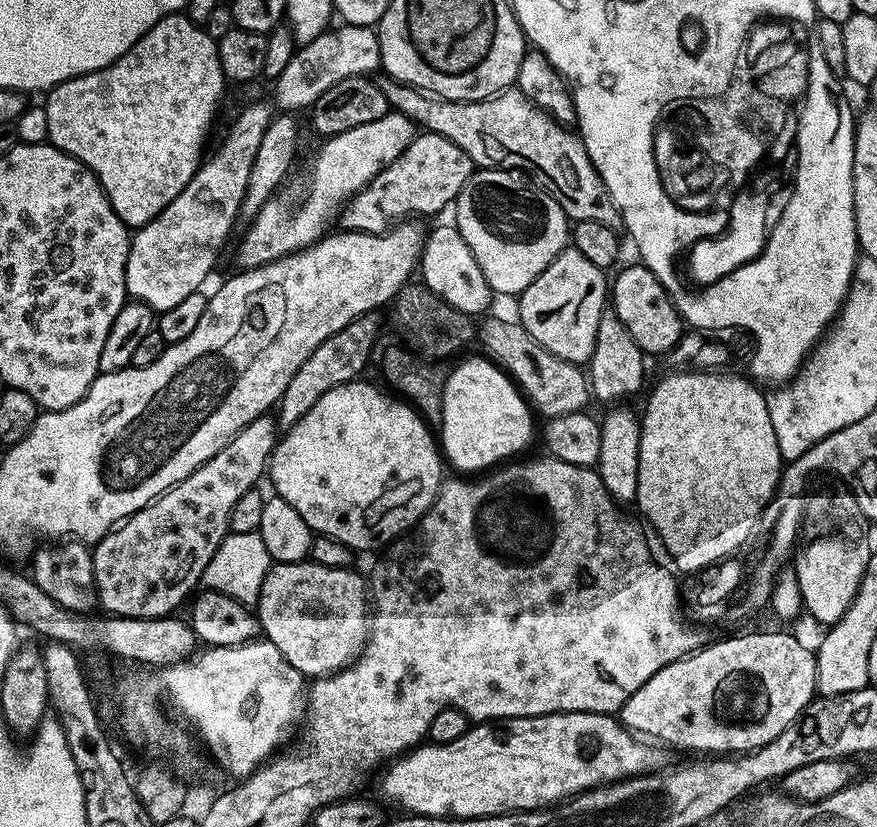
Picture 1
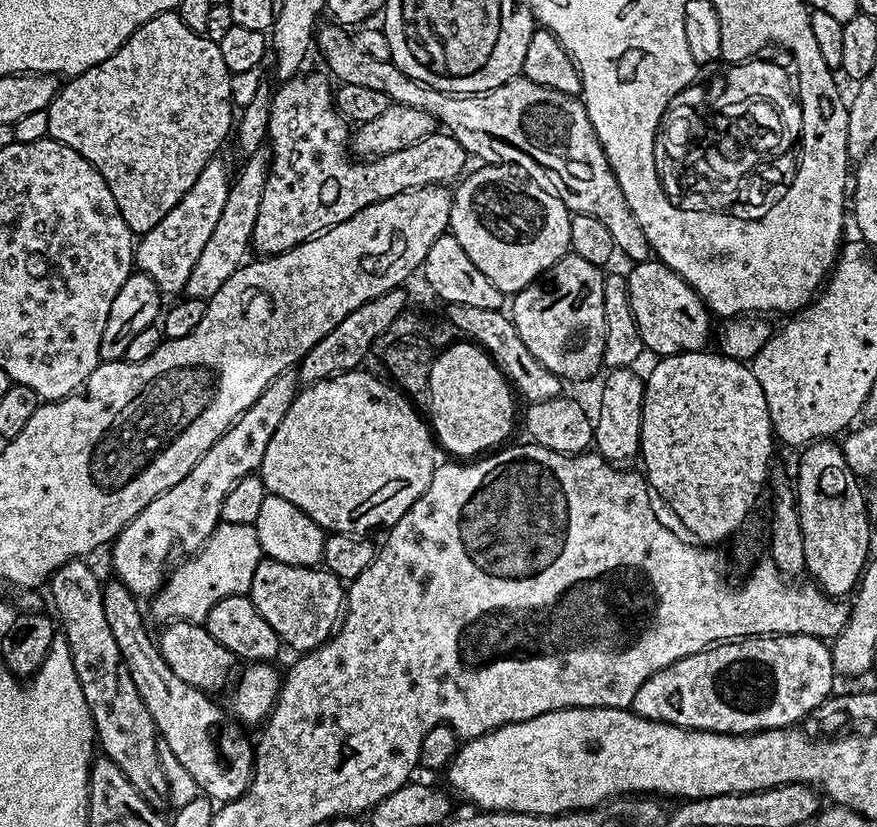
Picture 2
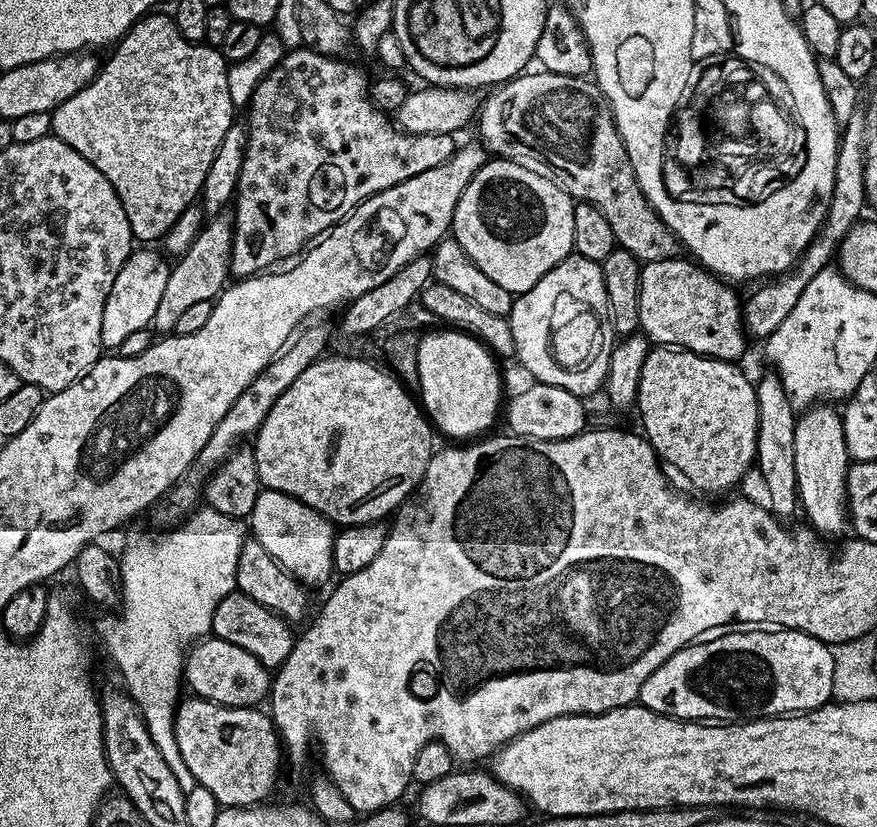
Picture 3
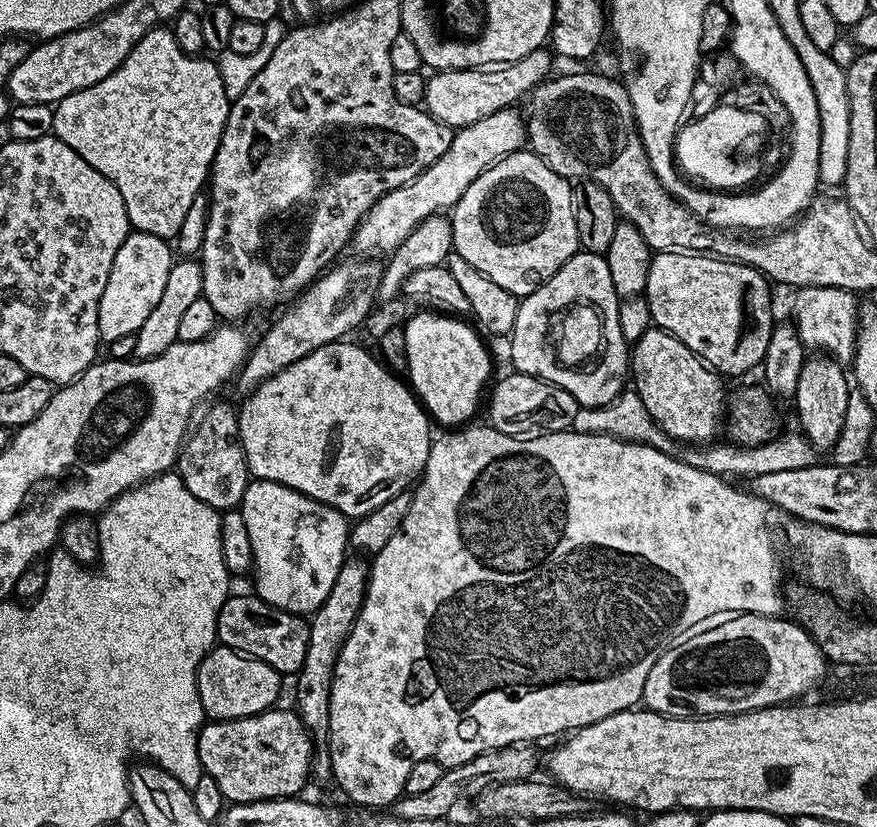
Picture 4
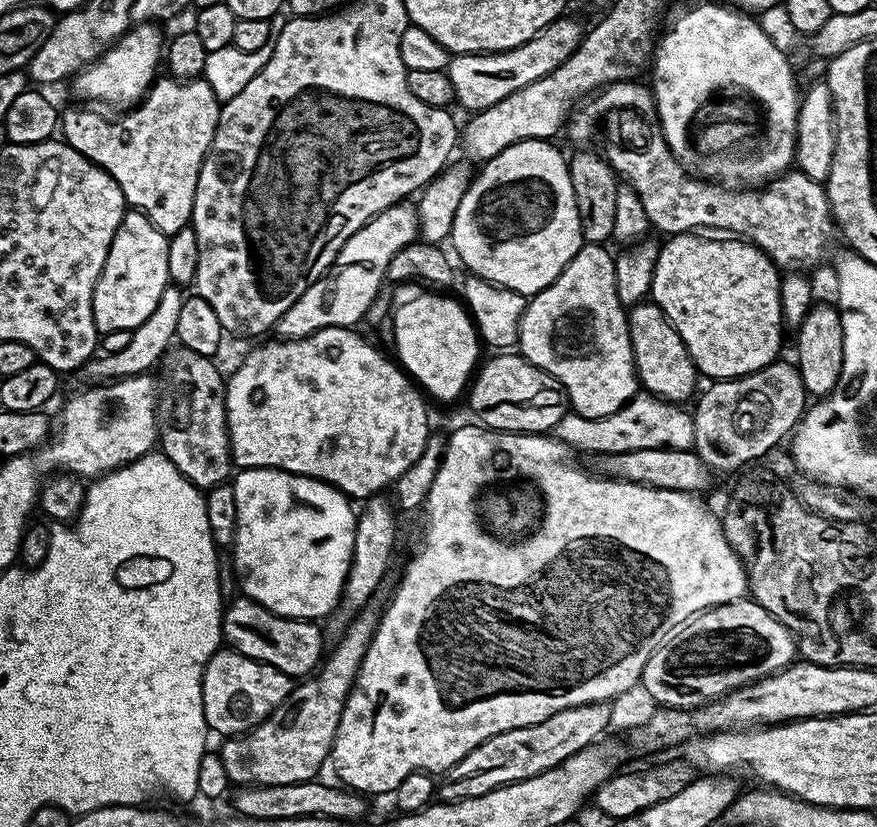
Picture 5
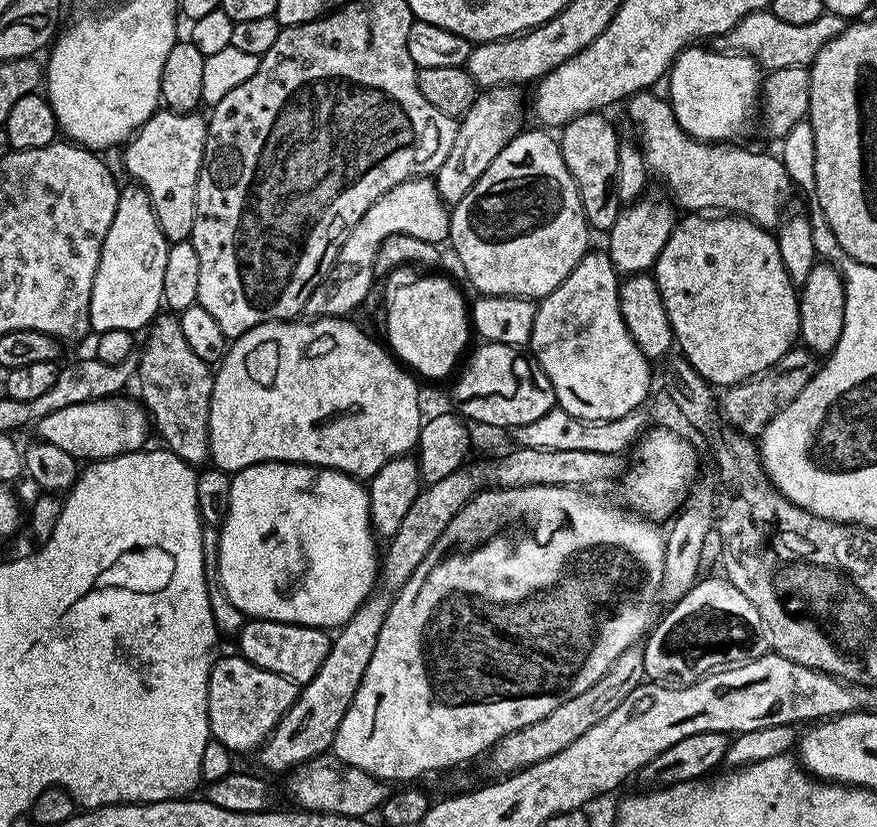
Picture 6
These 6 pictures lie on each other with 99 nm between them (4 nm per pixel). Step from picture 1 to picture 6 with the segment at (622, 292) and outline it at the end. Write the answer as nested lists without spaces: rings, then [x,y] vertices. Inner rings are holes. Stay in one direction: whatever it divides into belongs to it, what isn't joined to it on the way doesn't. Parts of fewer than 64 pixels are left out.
[[[688,214],[677,223],[660,257],[654,275],[679,351],[713,386],[740,384],[775,366],[797,343],[800,301],[797,285],[782,266],[775,235],[752,220],[735,214]]]

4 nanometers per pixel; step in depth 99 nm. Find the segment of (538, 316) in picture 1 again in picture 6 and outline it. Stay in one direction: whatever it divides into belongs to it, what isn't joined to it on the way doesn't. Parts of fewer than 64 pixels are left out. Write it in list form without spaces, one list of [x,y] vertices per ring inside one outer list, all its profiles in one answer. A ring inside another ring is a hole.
[[[589,250],[578,262],[578,266],[574,266],[574,270],[570,270],[570,274],[563,280],[559,286],[552,291],[549,296],[543,297],[537,303],[536,317],[534,318],[534,330],[532,331],[532,342],[530,345],[531,355],[537,364],[546,374],[546,378],[550,378],[550,382],[554,386],[554,394],[559,407],[565,408],[570,414],[574,414],[578,418],[590,418],[591,420],[613,420],[614,418],[622,418],[626,414],[637,411],[641,407],[640,404],[648,396],[648,387],[652,384],[652,372],[650,362],[645,358],[638,346],[634,342],[634,338],[626,330],[626,322],[622,318],[622,310],[620,309],[620,289],[618,287],[618,273],[612,259],[609,258],[607,251]]]

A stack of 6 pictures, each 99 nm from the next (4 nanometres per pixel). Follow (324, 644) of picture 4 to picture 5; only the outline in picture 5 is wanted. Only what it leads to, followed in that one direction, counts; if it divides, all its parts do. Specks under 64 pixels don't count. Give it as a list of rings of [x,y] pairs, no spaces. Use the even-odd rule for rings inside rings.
[[[377,494],[369,496],[363,501],[359,509],[356,521],[356,533],[354,534],[354,550],[352,562],[348,571],[347,580],[344,583],[343,593],[340,595],[338,606],[326,618],[325,631],[333,636],[338,636],[348,628],[350,622],[371,603],[375,597],[374,592],[379,588],[387,570],[392,554],[396,548],[396,515],[397,509],[387,495]]]

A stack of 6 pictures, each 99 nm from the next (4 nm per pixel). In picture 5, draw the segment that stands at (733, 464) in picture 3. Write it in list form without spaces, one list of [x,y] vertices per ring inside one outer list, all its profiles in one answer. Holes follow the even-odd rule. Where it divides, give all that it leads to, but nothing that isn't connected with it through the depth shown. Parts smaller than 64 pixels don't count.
[[[641,302],[631,305],[626,312],[628,337],[632,343],[632,359],[636,361],[636,378],[643,391],[660,396],[669,402],[691,401],[698,381],[696,366],[693,364],[678,330],[666,318],[657,304]]]

